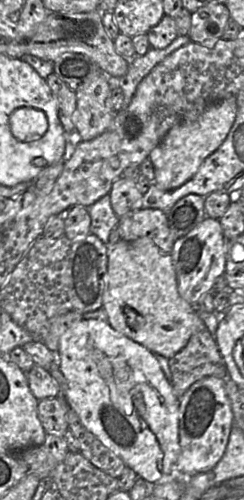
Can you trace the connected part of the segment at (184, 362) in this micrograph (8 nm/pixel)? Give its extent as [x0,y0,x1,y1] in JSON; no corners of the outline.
[169,323,227,398]

